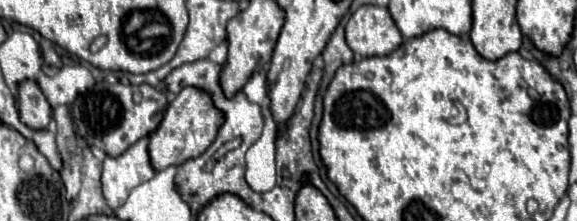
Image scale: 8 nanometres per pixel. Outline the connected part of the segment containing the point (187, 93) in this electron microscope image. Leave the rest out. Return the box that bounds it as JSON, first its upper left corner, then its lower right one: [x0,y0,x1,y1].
[149,86,225,170]

